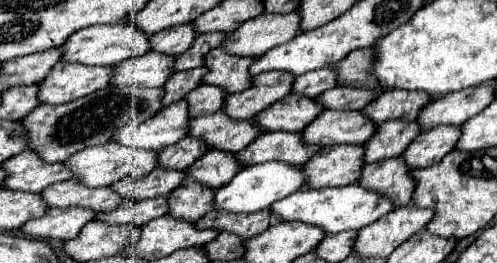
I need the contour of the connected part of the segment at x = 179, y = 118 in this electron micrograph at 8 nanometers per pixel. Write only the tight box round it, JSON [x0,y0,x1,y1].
[116,100,190,150]

